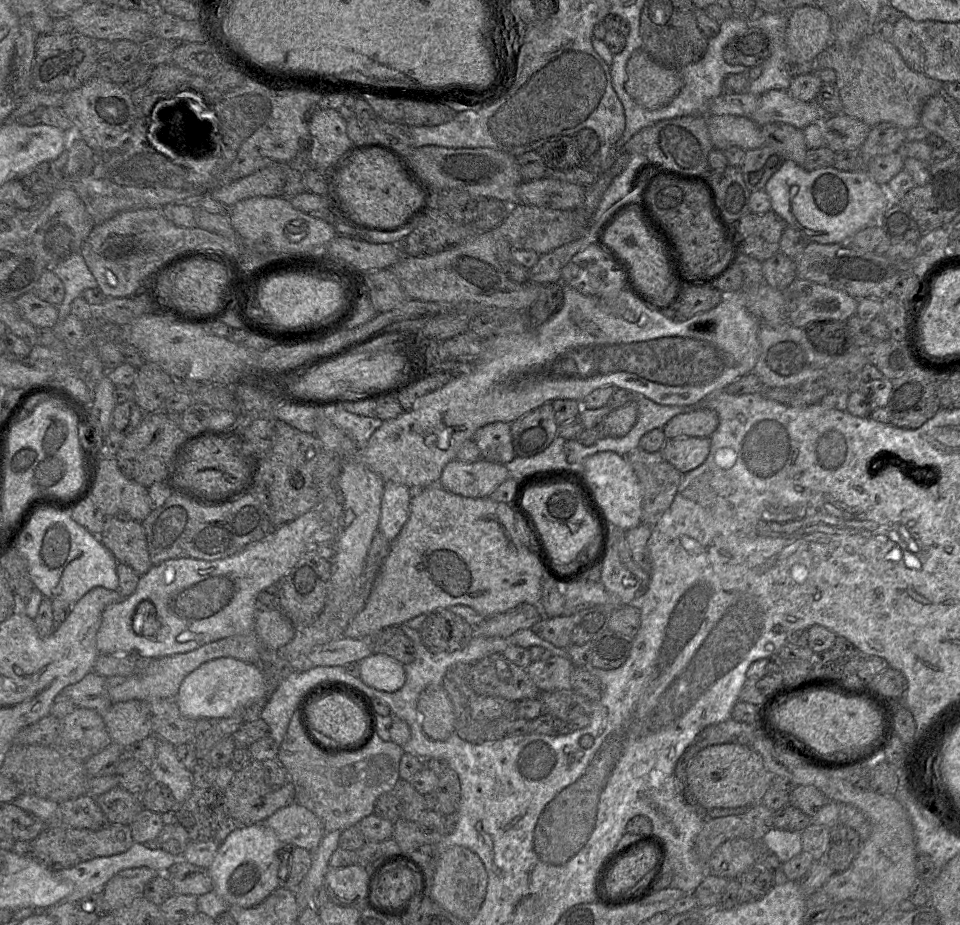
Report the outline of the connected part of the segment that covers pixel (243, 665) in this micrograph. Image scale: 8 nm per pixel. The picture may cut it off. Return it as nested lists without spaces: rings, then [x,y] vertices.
[[[217,658],[201,664],[188,674],[181,683],[175,697],[180,713],[189,719],[222,718],[239,713],[250,703],[267,700],[266,684],[258,664],[234,658]]]

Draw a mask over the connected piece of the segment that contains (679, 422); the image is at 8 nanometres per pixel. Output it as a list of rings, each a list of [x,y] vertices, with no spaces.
[[[710,409],[693,410],[673,417],[664,427],[667,439],[678,436],[710,437],[719,424],[715,411]]]

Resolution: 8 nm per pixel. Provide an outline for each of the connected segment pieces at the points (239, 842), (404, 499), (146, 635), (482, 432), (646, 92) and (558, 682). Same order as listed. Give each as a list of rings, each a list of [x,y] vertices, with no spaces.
[[[265,822],[237,827],[219,847],[208,872],[214,891],[229,905],[253,907],[265,900],[274,890],[281,887],[279,851],[283,844]]]
[[[385,482],[381,500],[378,531],[390,542],[399,535],[409,518],[412,490],[394,482]]]
[[[320,507],[314,508],[297,519],[276,527],[264,539],[249,544],[240,552],[227,558],[213,561],[177,558],[152,565],[147,573],[140,576],[137,588],[132,595],[123,597],[104,609],[96,635],[99,653],[163,658],[190,652],[207,643],[229,636],[255,633],[258,594],[268,586],[278,584],[301,555],[312,547],[311,537],[323,522]]]
[[[489,423],[479,428],[473,439],[481,452],[481,459],[505,465],[516,457],[509,423]]]
[[[635,50],[626,65],[625,90],[639,106],[658,109],[670,102],[682,86],[675,69],[667,68],[644,50]]]
[[[552,655],[547,660],[531,662],[526,671],[541,692],[572,690],[570,676],[573,666],[569,658]]]

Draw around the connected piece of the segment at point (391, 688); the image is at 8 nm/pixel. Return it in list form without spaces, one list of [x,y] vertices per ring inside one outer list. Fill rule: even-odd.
[[[371,654],[359,662],[360,679],[367,686],[385,692],[395,692],[405,683],[403,664],[384,654]]]

